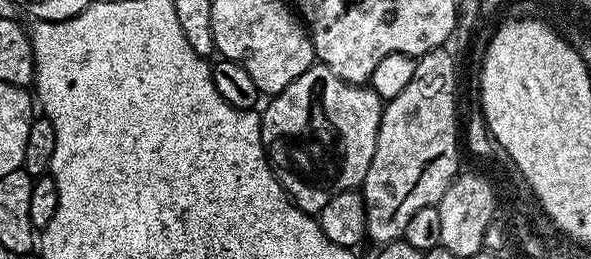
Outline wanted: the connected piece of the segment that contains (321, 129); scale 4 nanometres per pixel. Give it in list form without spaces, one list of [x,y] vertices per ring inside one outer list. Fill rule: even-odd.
[[[317,62],[266,104],[260,113],[265,156],[297,207],[320,214],[335,194],[360,189],[375,154],[383,107],[372,87],[349,84]]]

